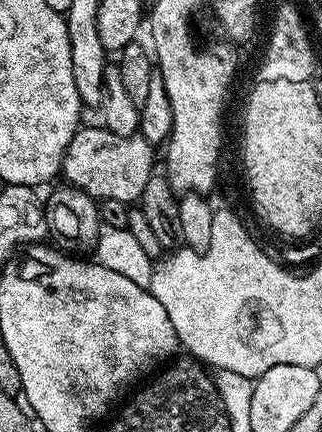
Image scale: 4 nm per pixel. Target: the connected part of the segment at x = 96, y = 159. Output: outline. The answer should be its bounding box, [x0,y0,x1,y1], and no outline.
[62,125,154,205]

